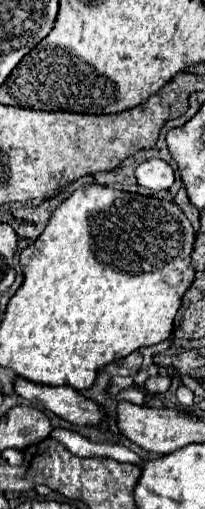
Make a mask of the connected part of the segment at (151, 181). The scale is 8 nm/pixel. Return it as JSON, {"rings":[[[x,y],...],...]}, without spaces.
{"rings":[[[151,158],[135,168],[135,178],[147,190],[169,190],[173,184],[173,168],[159,158]]]}

